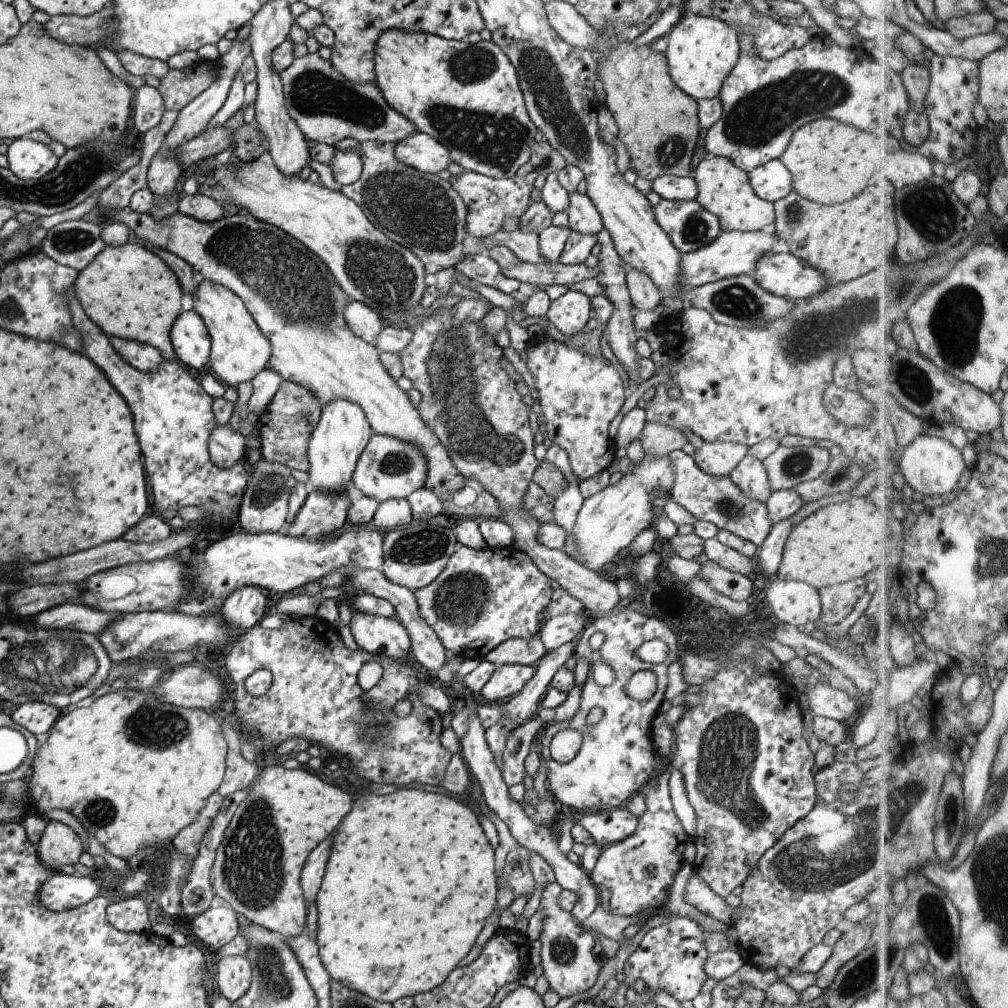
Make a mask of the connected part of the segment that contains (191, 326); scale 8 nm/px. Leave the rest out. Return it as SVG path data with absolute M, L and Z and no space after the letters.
M196 310L183 311L170 330L170 342L186 368L200 370L210 360L211 337Z

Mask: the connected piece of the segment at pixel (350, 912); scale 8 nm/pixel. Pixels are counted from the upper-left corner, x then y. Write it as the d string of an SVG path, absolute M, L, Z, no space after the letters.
M400 788L384 796L365 795L353 802L351 812L340 822L332 842L332 852L326 864L320 891L315 900L317 906L317 945L319 955L329 975L353 991L361 992L374 1000L392 1003L402 996L414 996L427 993L446 982L448 975L459 966L462 958L474 946L478 934L485 925L486 918L497 906L497 878L495 870L495 850L482 829L479 817L469 806L458 800L434 792L425 792L420 788Z

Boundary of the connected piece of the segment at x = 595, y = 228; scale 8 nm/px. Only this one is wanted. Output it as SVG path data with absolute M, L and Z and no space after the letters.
M574 190L569 193L569 228L580 234L596 234L604 229L600 214L587 194Z

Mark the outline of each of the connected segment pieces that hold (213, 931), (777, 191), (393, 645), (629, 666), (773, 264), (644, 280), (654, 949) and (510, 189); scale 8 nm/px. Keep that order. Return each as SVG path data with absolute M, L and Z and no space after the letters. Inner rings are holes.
M213 905L192 920L194 934L215 951L240 932L239 917L231 906Z
M780 159L769 160L748 173L753 191L761 198L776 202L793 191L791 172Z
M353 610L352 620L350 620L350 630L358 647L376 658L387 658L388 660L398 660L402 664L412 661L412 642L406 632L406 628L394 617L384 618L382 616L372 616L364 612Z
M624 608L622 612L609 612L602 618L589 621L588 626L581 632L576 640L575 652L578 658L588 658L592 670L588 672L588 678L582 689L582 699L580 708L574 714L573 719L565 722L557 722L548 726L544 730L544 737L540 738L539 746L542 746L542 758L548 768L548 778L546 778L547 790L553 795L553 800L563 810L579 811L594 808L594 806L605 806L609 809L621 809L628 804L638 793L642 792L643 787L650 781L655 773L656 758L654 758L656 747L653 744L653 719L660 714L660 708L665 700L665 691L668 686L667 670L672 662L680 660L681 652L677 648L677 636L668 628L666 622L658 620L656 616L646 616L640 612L632 612ZM655 639L668 641L670 652L662 664L651 664L643 662L634 654L634 650L642 646L644 642ZM650 671L656 674L656 692L649 700L634 700L626 696L624 686L636 672ZM602 708L604 711L602 719L594 726L587 726L587 716L590 710ZM566 728L578 730L582 734L582 743L580 751L576 757L568 763L558 763L551 758L549 753L549 744L552 738L560 731Z
M764 253L752 276L765 290L789 300L804 300L830 288L812 265L792 253Z
M627 269L626 281L631 304L636 309L651 311L661 304L663 297L648 278L648 274L640 270Z
M673 917L670 922L654 928L648 931L640 946L631 954L628 960L624 963L624 984L627 988L630 988L630 984L635 980L642 980L646 986L646 990L654 990L654 992L666 992L670 996L673 996L677 1001L693 1000L700 993L700 988L704 984L704 981L709 977L704 972L704 961L710 954L703 943L703 930L691 921L688 917Z
M473 171L464 172L461 176L453 177L450 184L452 189L462 198L468 208L466 229L472 237L486 238L502 231L502 225L507 218L520 218L524 216L526 208L530 204L530 194L535 188L533 183L539 175L532 171L526 176L514 176L513 178L494 179Z

